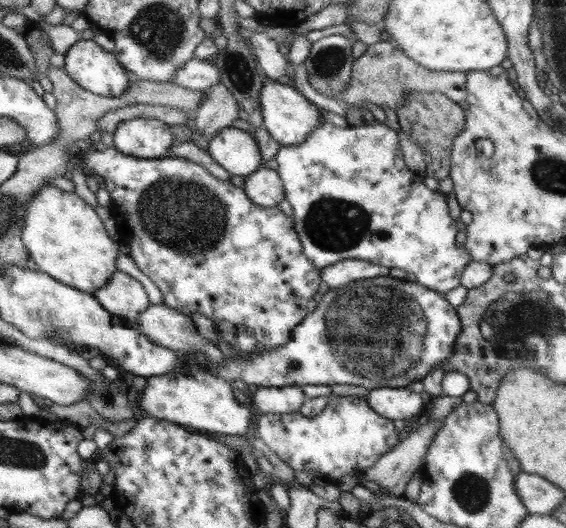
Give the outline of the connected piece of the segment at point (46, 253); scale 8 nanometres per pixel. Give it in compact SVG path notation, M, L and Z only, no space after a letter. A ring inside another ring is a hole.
M56 186L42 187L27 204L22 241L39 271L84 292L93 294L107 285L116 272L118 242L108 238L94 207L88 206L74 192Z

